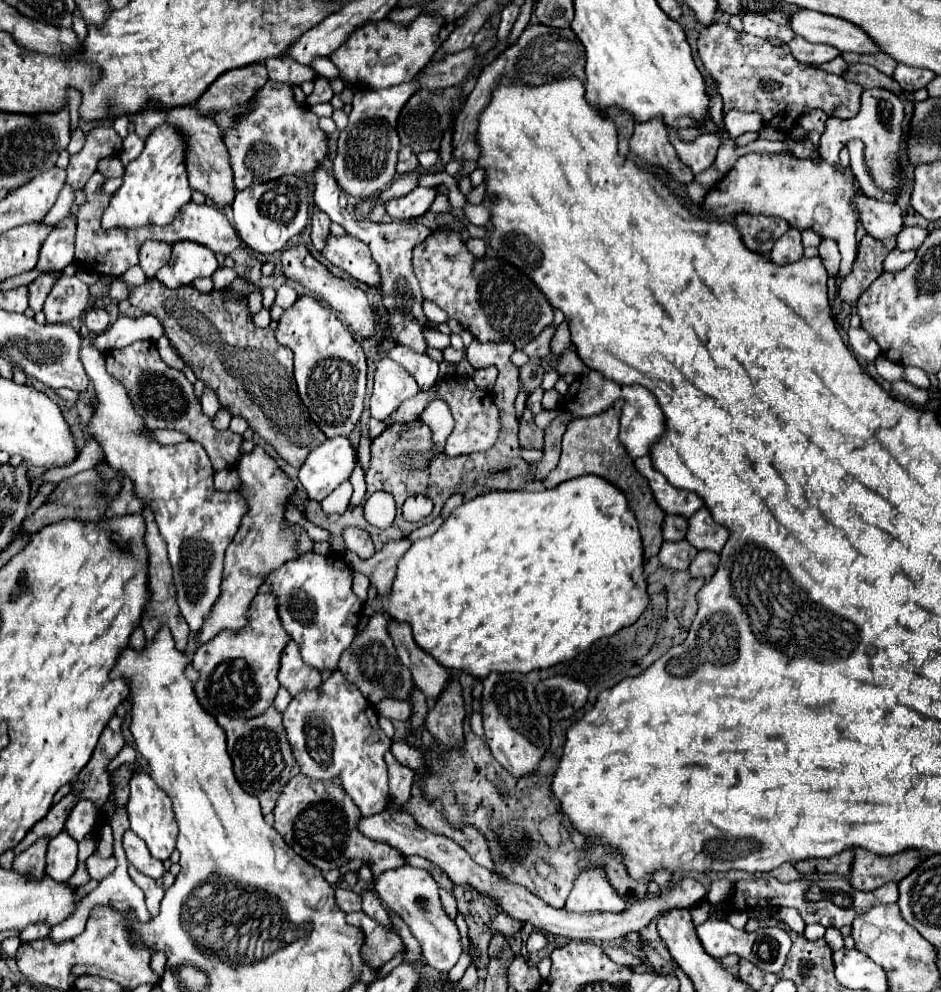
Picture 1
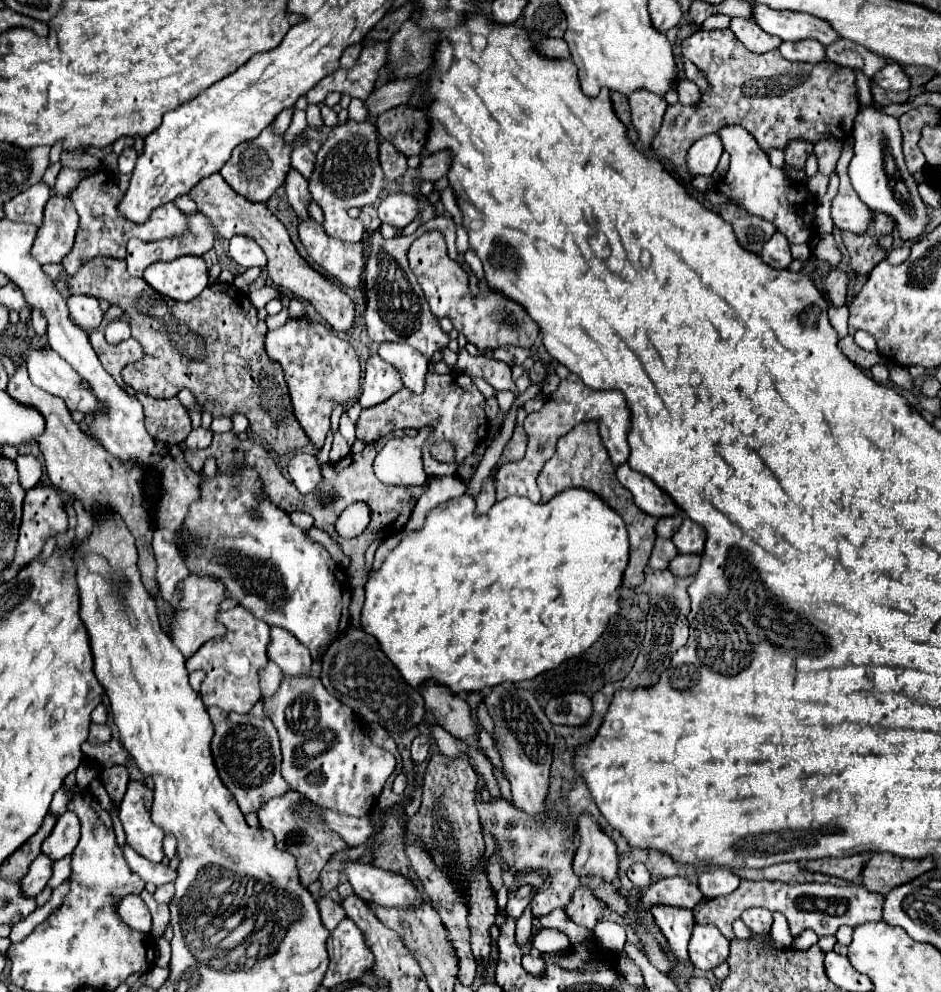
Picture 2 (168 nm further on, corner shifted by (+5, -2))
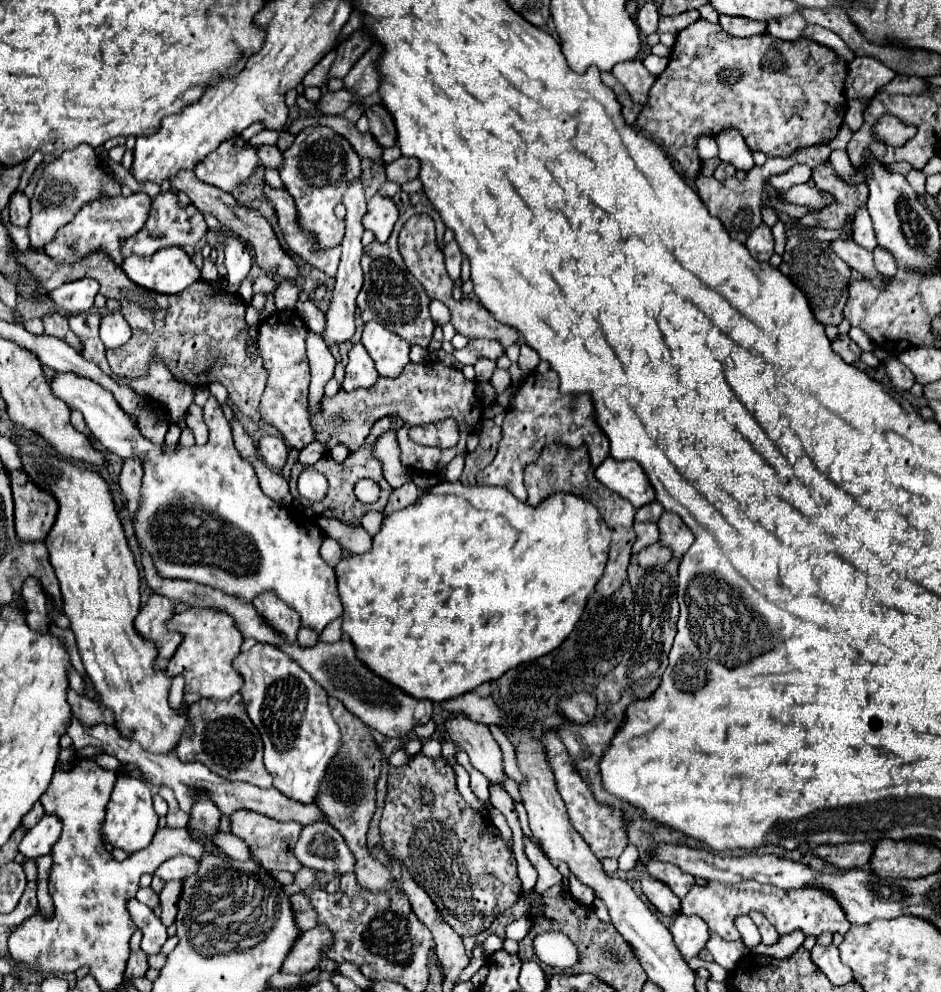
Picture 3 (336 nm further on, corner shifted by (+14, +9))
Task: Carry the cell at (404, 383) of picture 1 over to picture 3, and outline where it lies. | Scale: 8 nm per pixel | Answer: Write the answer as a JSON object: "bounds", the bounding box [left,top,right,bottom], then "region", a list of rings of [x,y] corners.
{"bounds":[343,344,379,390],"region":[[[355,344],[349,350],[349,360],[345,366],[345,378],[343,378],[343,390],[353,390],[353,388],[367,388],[369,384],[375,384],[379,378],[375,364],[371,356],[365,352],[361,344]]]}

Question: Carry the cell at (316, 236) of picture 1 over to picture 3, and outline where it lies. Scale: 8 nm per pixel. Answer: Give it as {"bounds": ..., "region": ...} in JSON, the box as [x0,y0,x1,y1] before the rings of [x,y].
{"bounds":[257,144,281,168],"region":[[[261,144],[261,146],[257,146],[257,156],[259,156],[261,164],[265,164],[265,166],[271,166],[271,168],[281,166],[281,152],[277,146]]]}

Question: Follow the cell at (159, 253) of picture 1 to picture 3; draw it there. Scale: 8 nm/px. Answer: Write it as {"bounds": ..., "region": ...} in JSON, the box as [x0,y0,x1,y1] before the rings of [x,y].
{"bounds":[121,192,207,258],"region":[[[161,192],[155,198],[151,198],[151,208],[149,208],[145,226],[141,228],[141,232],[137,232],[129,240],[125,240],[121,252],[125,258],[131,254],[151,256],[159,248],[165,248],[165,246],[195,246],[205,234],[207,234],[207,224],[193,204],[189,204],[187,208],[181,208],[175,194]]]}

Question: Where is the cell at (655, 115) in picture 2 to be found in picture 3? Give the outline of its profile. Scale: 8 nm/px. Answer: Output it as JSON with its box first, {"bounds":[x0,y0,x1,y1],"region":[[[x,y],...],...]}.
{"bounds":[613,60,655,104],"region":[[[625,60],[613,66],[613,76],[629,90],[629,94],[633,96],[635,102],[645,104],[649,88],[655,82],[655,76],[651,72],[647,72],[647,68],[643,66],[641,60]]]}

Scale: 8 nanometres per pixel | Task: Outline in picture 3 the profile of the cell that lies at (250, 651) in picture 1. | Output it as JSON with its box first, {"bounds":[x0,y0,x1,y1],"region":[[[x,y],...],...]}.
{"bounds":[167,608,243,704],"region":[[[189,608],[185,612],[177,612],[177,616],[171,616],[167,628],[171,632],[183,634],[183,642],[169,660],[167,672],[169,676],[181,674],[185,678],[185,690],[183,690],[185,704],[195,704],[201,698],[227,700],[231,694],[239,692],[241,676],[237,676],[231,662],[239,654],[243,636],[231,616],[213,610]]]}

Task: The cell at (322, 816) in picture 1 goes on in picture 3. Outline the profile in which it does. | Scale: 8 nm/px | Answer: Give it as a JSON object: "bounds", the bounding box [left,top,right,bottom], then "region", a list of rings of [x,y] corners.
{"bounds":[231,810,303,874],"region":[[[237,810],[231,814],[231,832],[249,846],[249,852],[253,852],[255,860],[265,870],[287,870],[295,874],[301,868],[301,864],[297,864],[297,858],[293,856],[293,840],[297,840],[301,828],[303,826],[297,822],[277,822],[273,818],[257,816],[257,812]]]}

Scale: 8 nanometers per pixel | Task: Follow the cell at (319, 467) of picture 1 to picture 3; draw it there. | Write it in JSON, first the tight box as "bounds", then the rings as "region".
{"bounds":[257,436,289,470],"region":[[[263,436],[257,444],[257,450],[259,450],[261,460],[267,462],[267,466],[273,470],[281,470],[287,462],[289,448],[287,448],[285,440],[279,436]]]}

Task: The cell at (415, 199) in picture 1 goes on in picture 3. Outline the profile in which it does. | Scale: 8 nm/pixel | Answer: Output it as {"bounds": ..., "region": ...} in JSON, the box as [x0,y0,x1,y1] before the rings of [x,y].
{"bounds":[363,194,399,242],"region":[[[375,194],[367,202],[367,214],[363,216],[363,228],[371,230],[377,242],[387,242],[397,218],[399,218],[399,210],[395,202],[391,198]]]}

